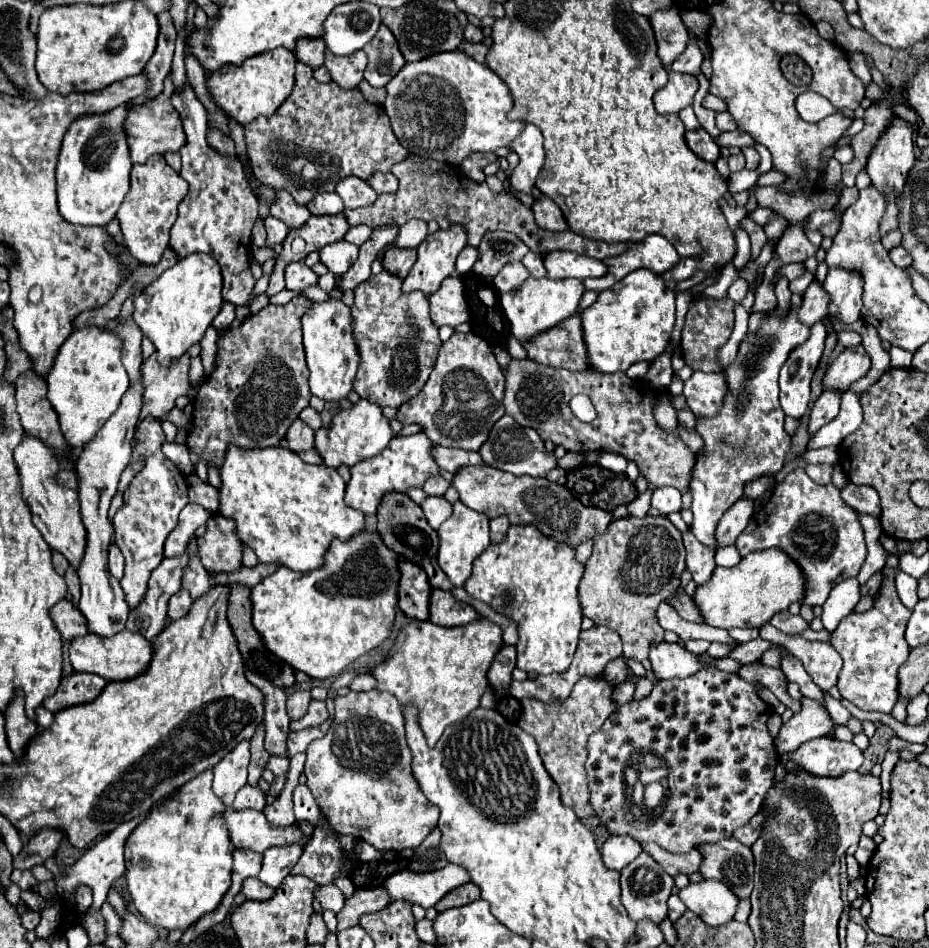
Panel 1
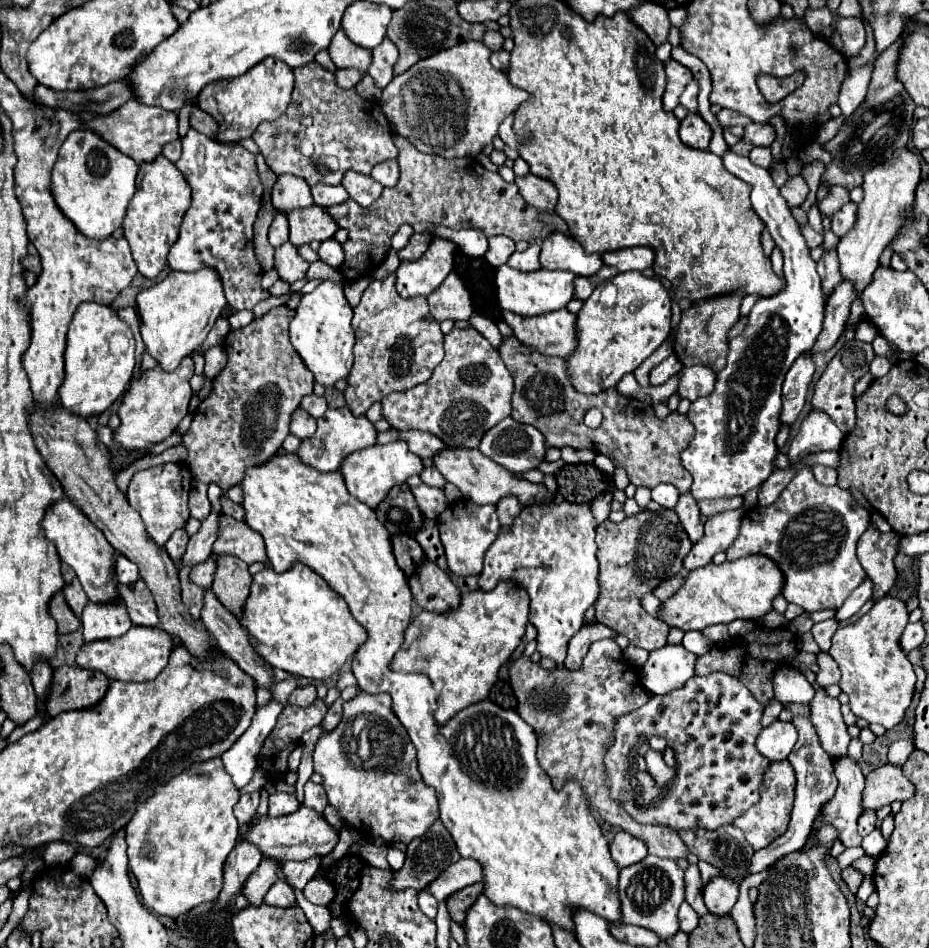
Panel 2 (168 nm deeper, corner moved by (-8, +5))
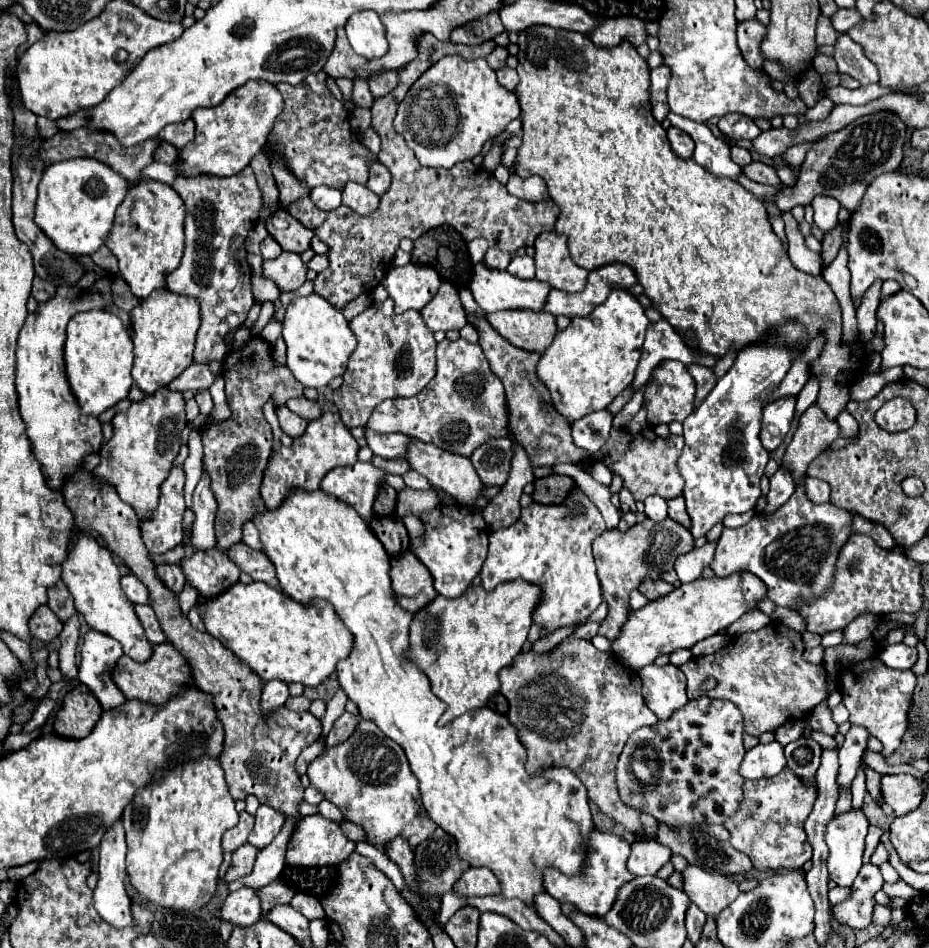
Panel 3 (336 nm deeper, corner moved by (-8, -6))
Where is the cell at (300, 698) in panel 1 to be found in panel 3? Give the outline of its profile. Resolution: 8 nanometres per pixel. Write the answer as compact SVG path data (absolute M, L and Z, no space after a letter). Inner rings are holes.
M300 695L300 697L288 697L286 707L292 709L292 711L308 711L308 707L310 707L310 699L304 697L304 695Z

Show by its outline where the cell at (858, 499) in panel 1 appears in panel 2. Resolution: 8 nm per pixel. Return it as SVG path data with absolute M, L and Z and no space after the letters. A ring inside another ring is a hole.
M870 522L866 534L858 540L858 558L866 570L866 576L874 582L872 598L878 600L890 592L896 580L894 556L898 546L898 534L880 534L880 530Z

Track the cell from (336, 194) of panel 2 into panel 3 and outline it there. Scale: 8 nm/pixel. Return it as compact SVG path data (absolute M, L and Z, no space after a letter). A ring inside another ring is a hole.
M314 187L310 191L310 199L314 201L314 205L322 211L332 211L336 207L340 207L340 191L330 189L330 187Z

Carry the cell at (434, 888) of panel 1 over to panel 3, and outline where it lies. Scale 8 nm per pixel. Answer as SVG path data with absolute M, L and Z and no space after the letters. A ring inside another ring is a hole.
M470 867L460 881L454 885L456 893L464 893L464 897L482 897L482 895L498 895L500 881L486 867Z

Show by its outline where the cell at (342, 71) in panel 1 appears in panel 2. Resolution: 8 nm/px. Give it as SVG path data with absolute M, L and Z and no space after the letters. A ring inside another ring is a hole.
M338 30L334 34L332 44L328 46L328 52L330 52L332 62L338 68L356 68L362 74L366 74L366 70L370 66L370 50L350 42L342 30Z

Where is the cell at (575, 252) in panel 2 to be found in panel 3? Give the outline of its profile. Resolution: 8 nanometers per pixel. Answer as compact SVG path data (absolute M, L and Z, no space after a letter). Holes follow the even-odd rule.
M556 231L540 233L534 241L536 279L560 291L580 291L586 285L588 271L580 269L566 249L566 237Z

